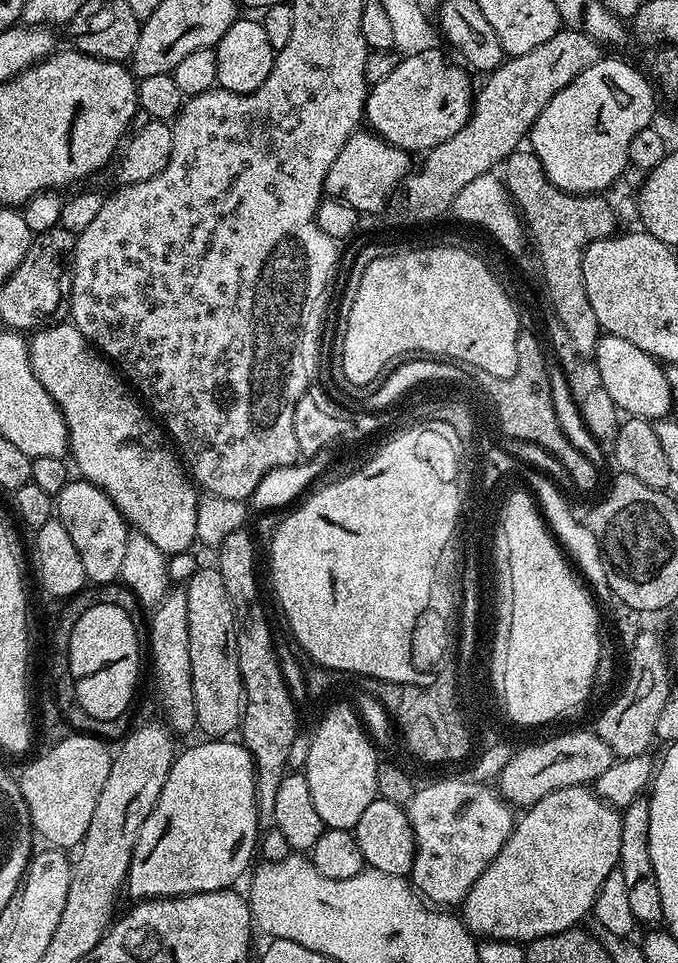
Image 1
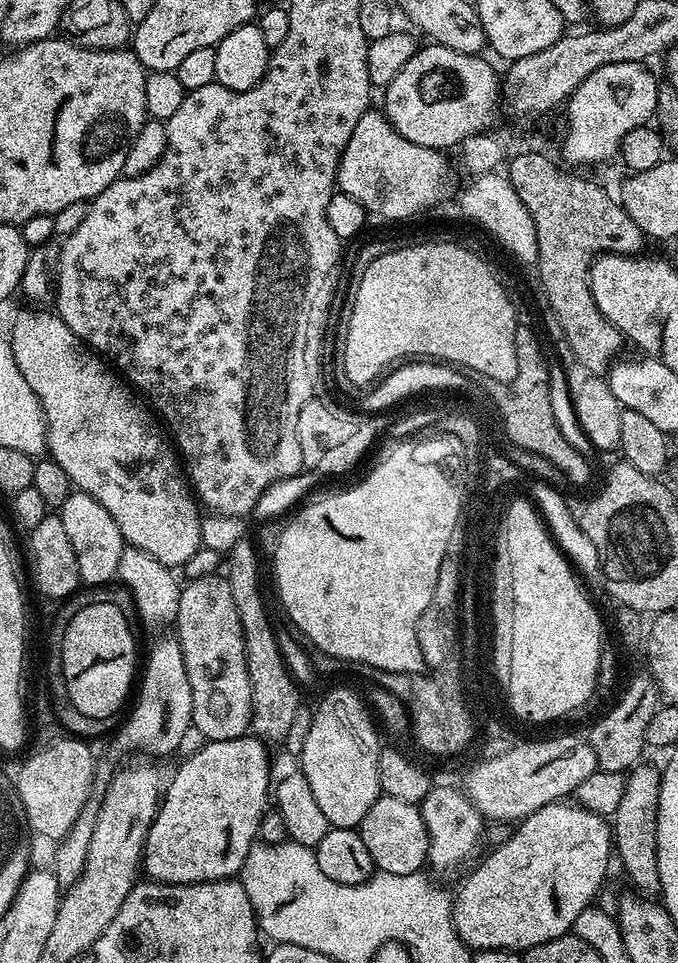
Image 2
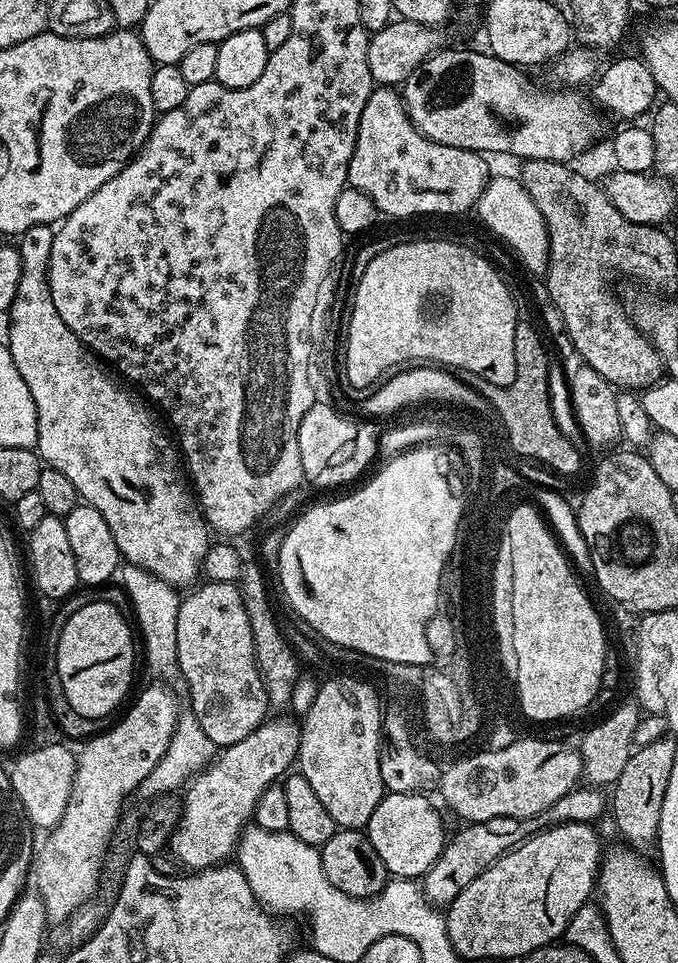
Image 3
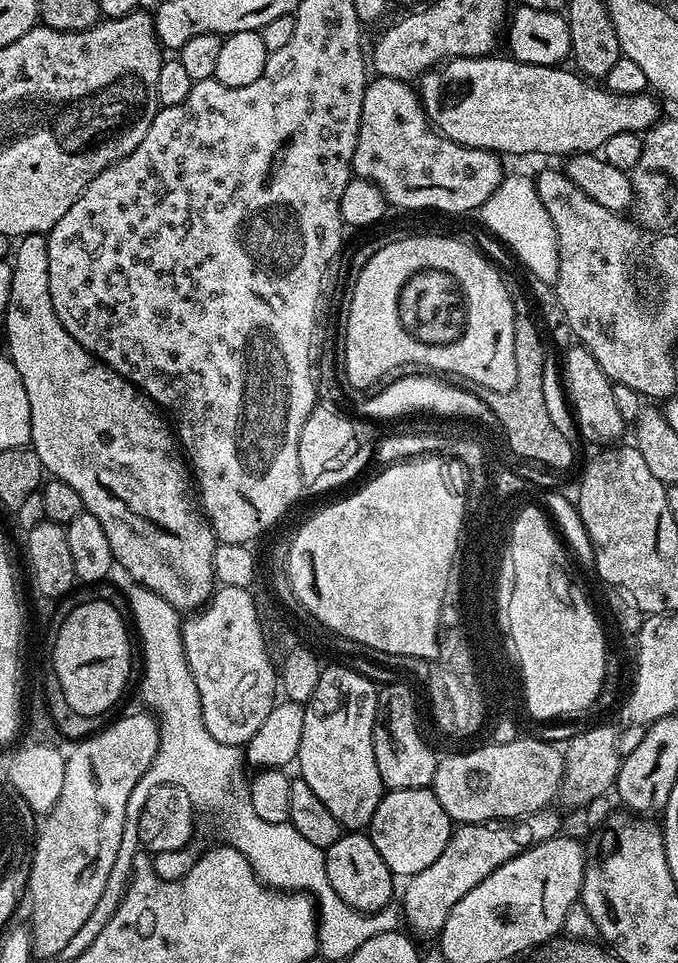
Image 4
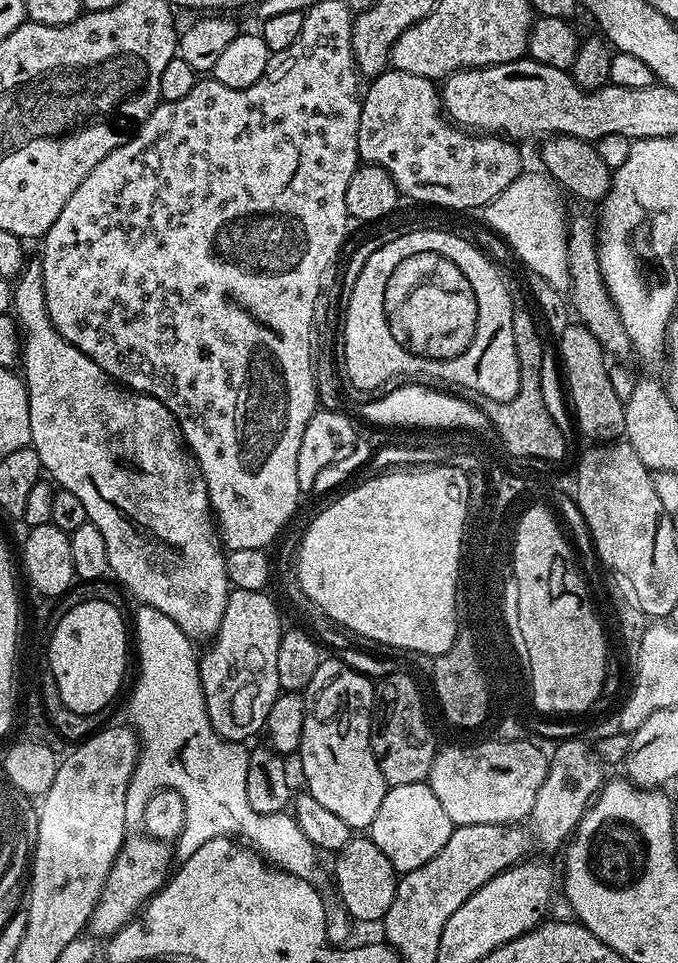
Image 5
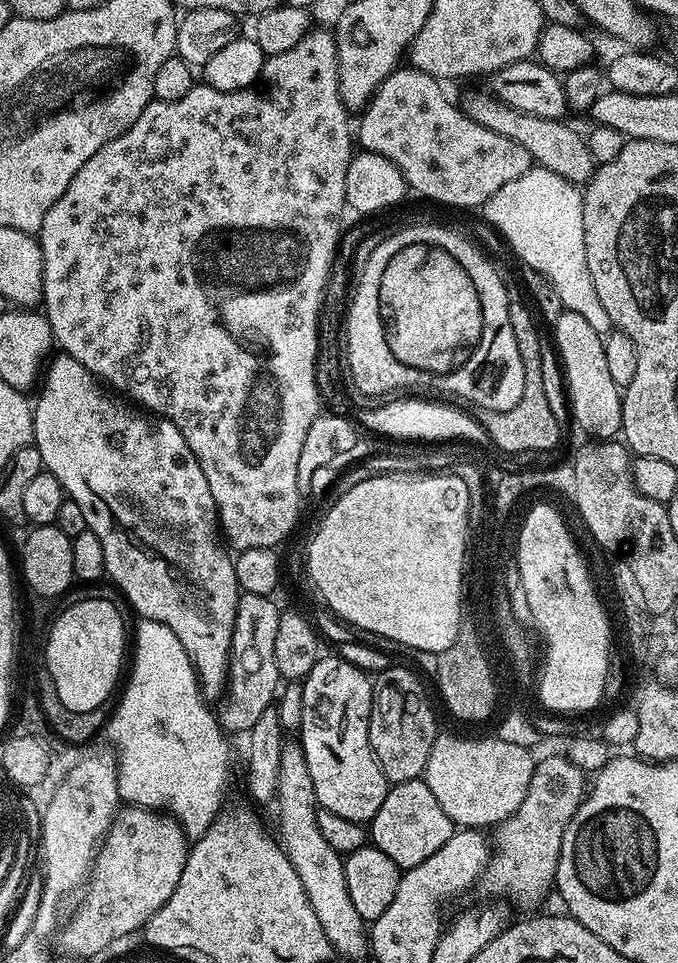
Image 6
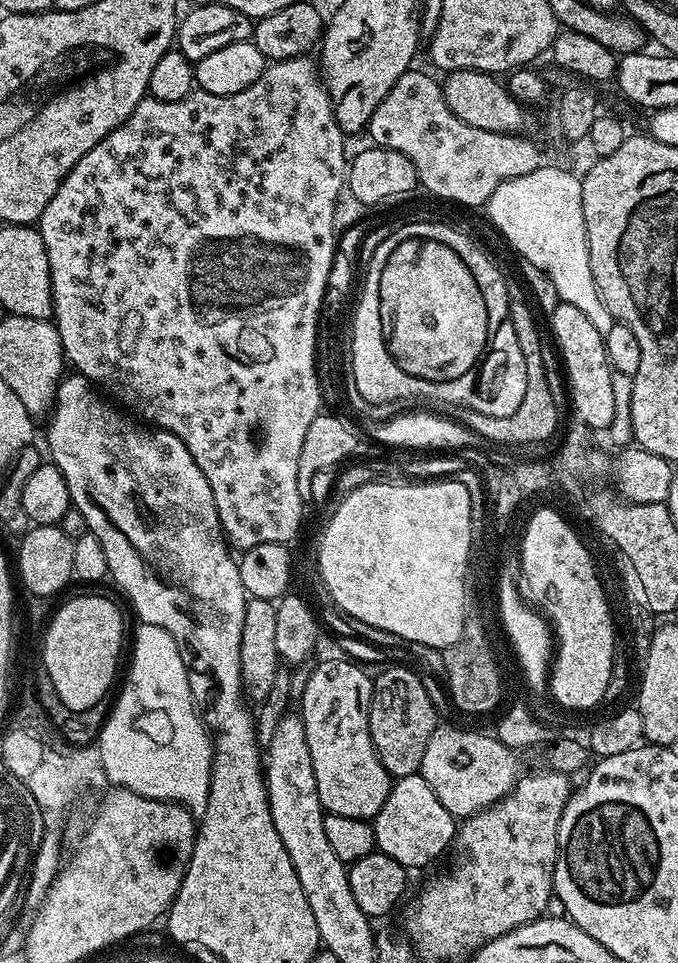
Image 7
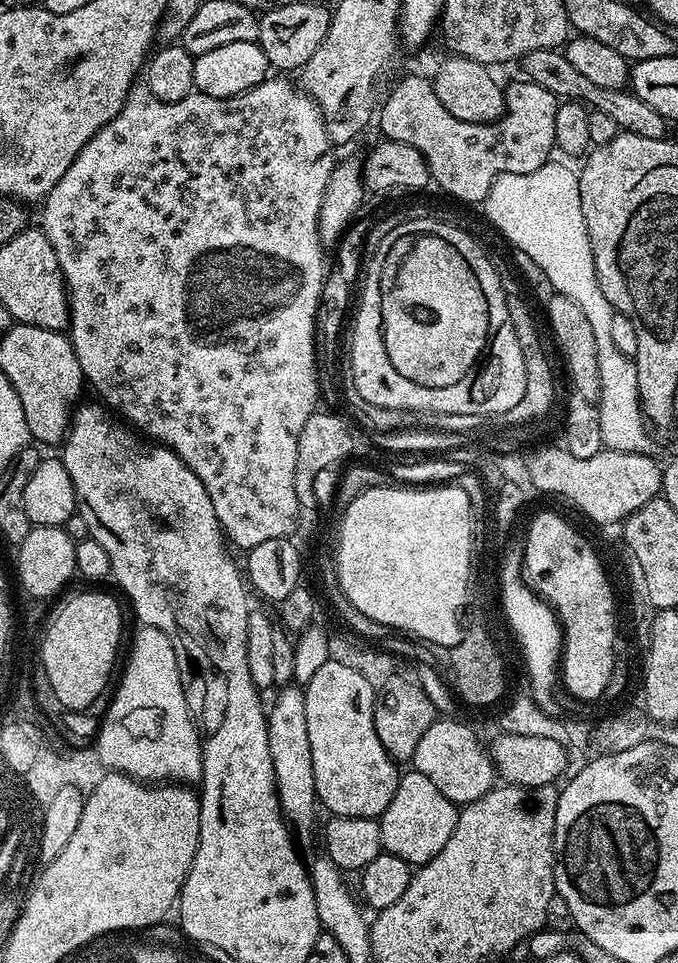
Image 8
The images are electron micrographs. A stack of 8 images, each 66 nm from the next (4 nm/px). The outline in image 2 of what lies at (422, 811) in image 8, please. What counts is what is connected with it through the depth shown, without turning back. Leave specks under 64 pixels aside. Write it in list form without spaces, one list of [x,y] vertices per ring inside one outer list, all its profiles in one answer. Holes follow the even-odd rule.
[[[381,794],[374,806],[366,810],[366,818],[362,818],[358,831],[379,871],[414,874],[427,865],[428,830],[417,805]]]

